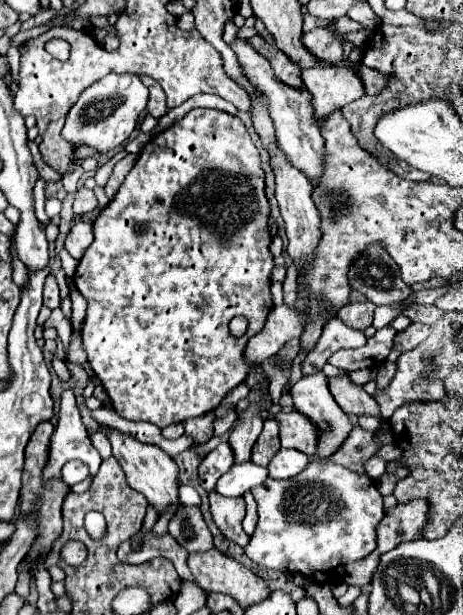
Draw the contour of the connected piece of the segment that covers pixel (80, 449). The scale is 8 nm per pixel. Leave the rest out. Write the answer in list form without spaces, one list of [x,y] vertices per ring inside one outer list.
[[[65,389],[61,395],[57,427],[51,437],[49,463],[43,473],[45,483],[51,481],[53,477],[59,477],[63,463],[67,463],[71,459],[79,459],[79,461],[87,463],[92,479],[97,475],[99,465],[101,465],[99,451],[93,447],[89,433],[85,431],[85,425],[81,423],[79,409],[75,403],[75,393],[73,393],[73,389]]]

